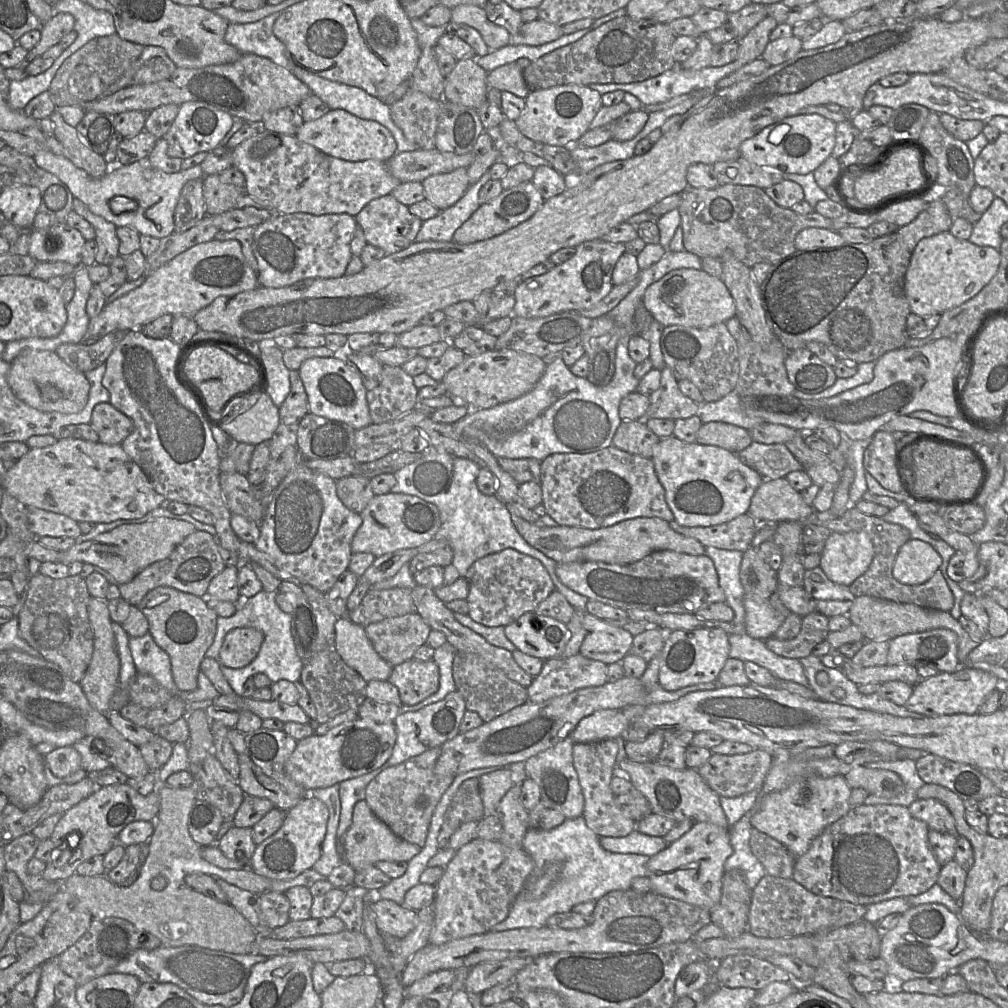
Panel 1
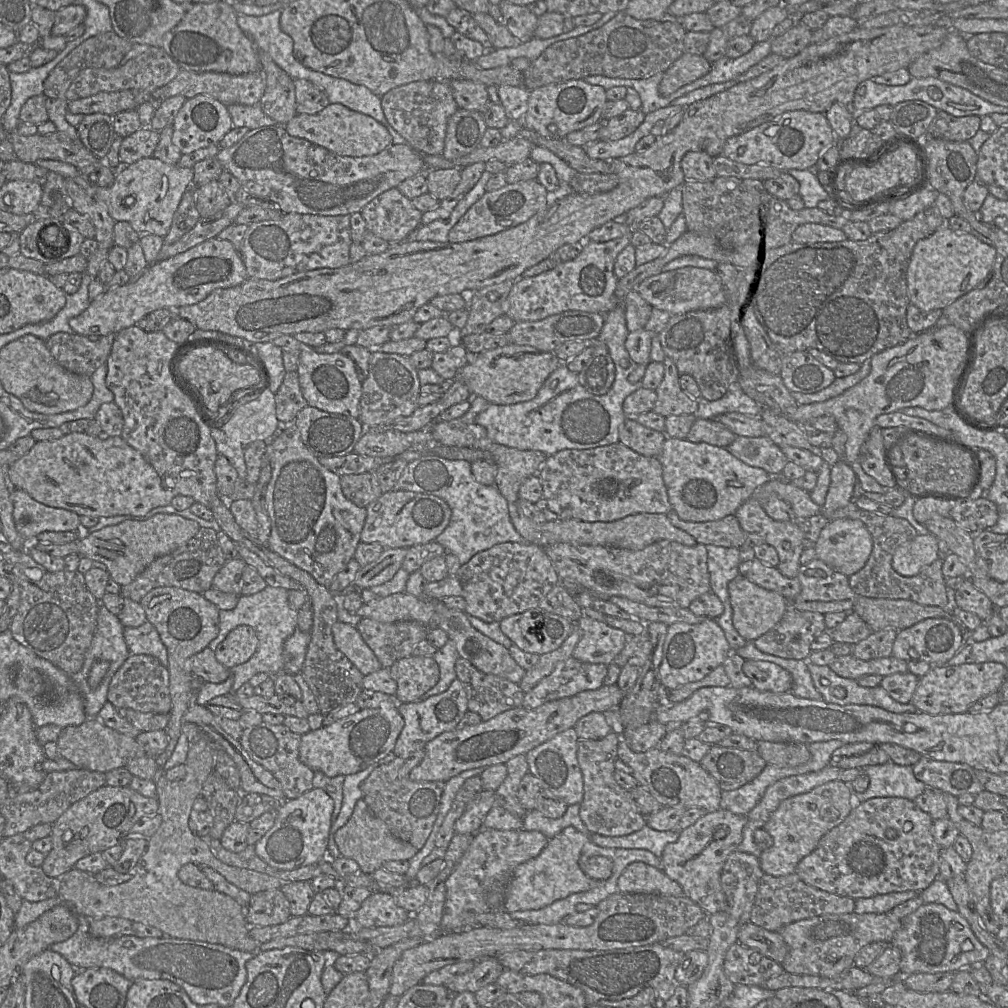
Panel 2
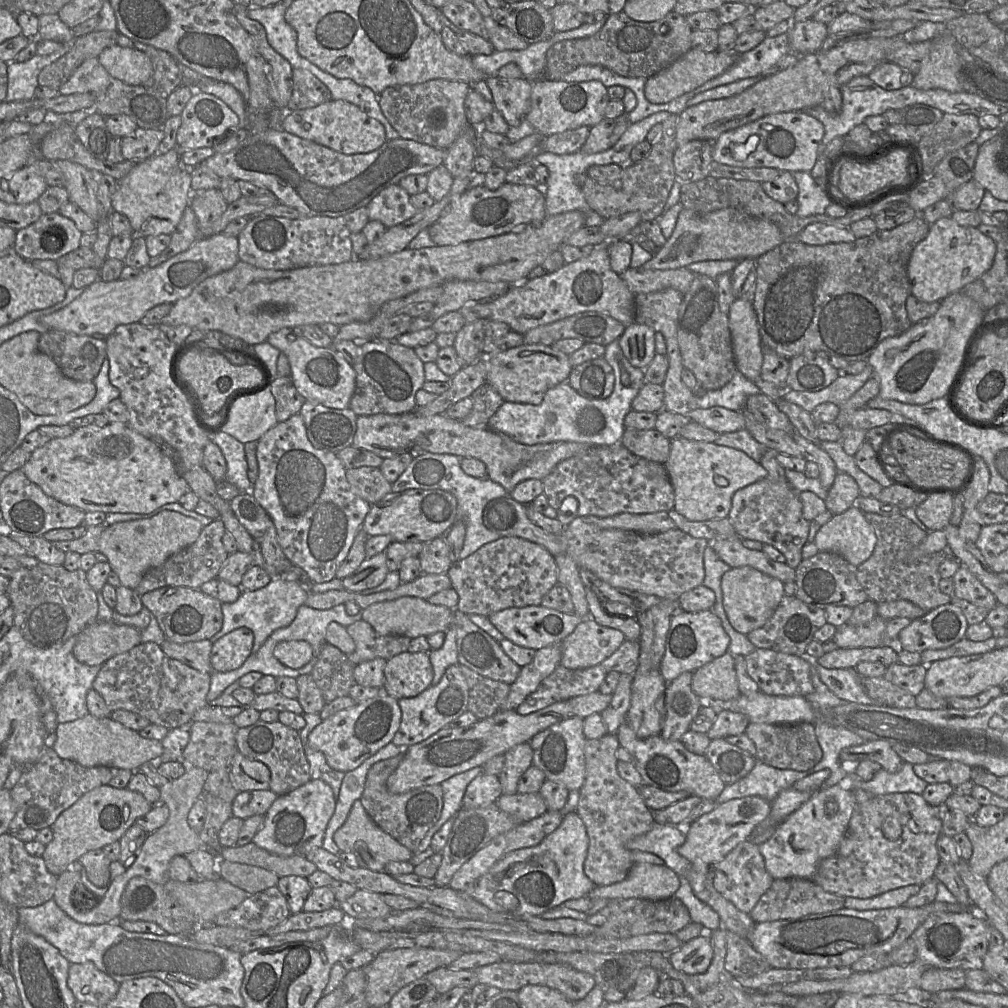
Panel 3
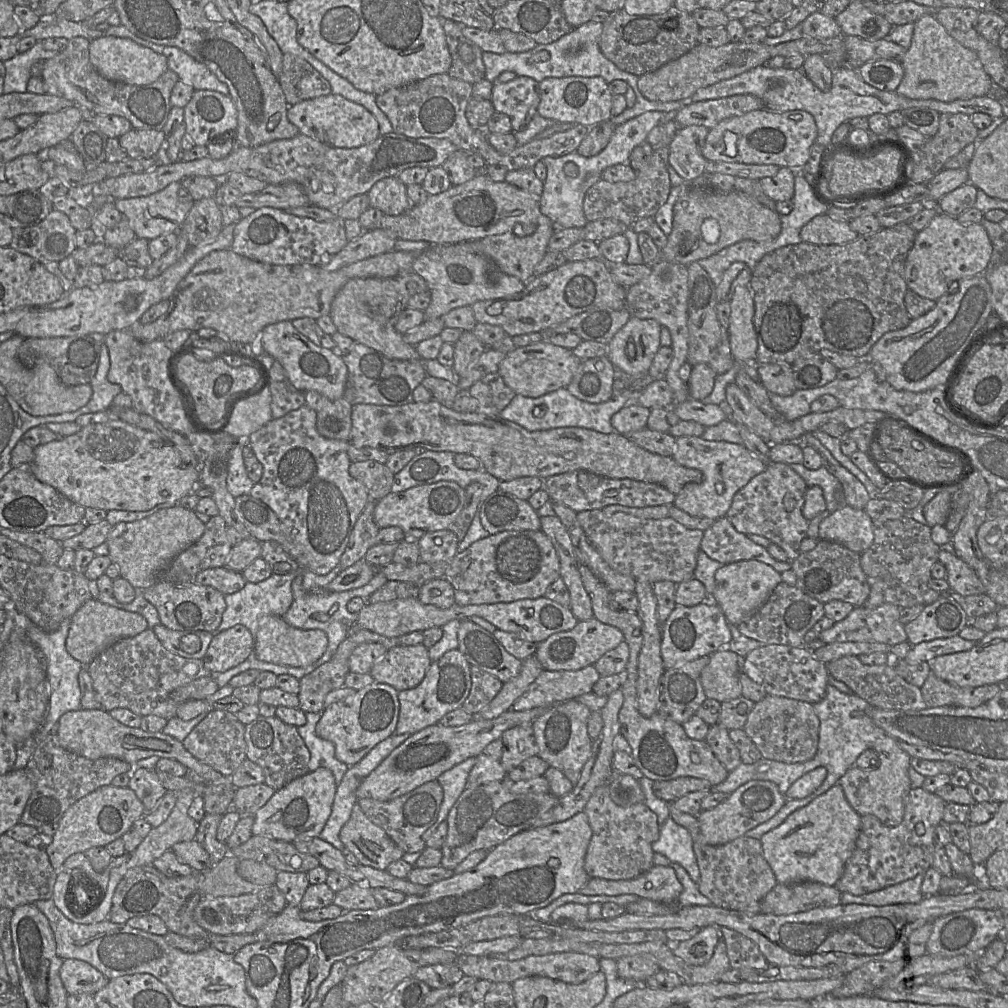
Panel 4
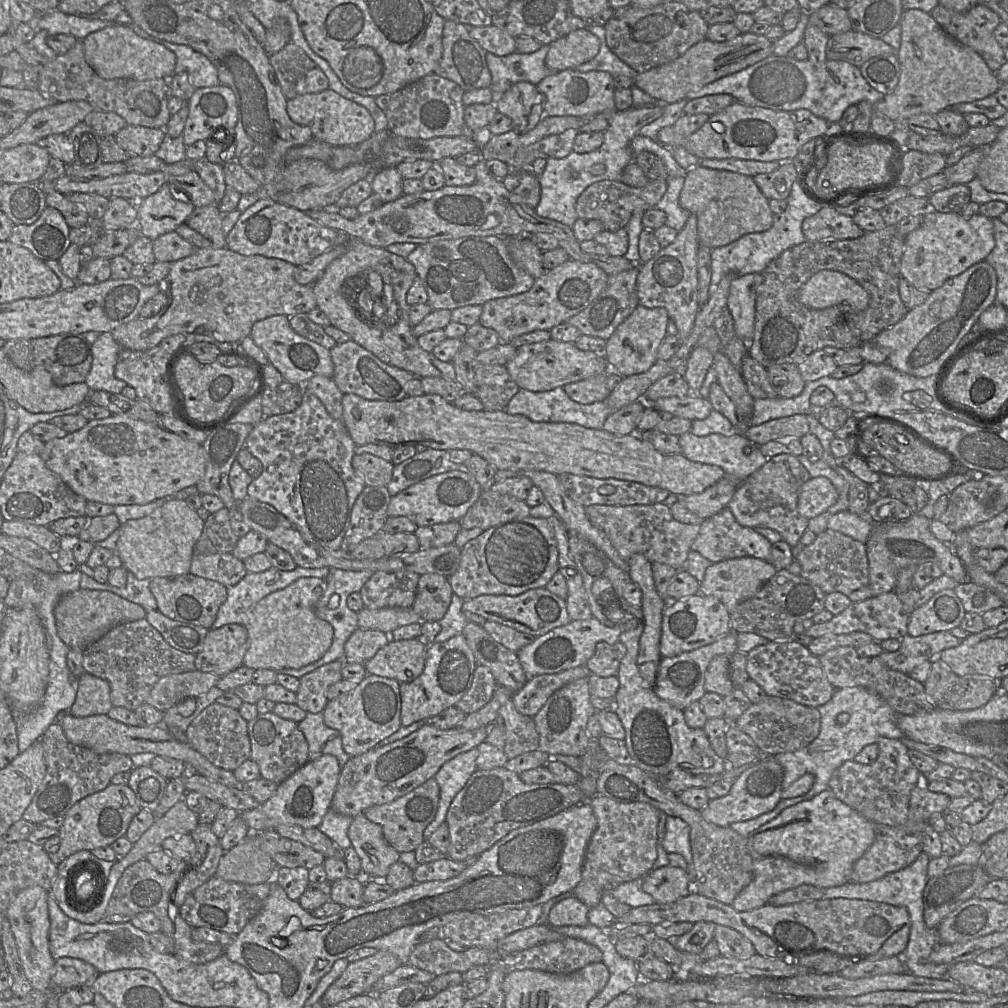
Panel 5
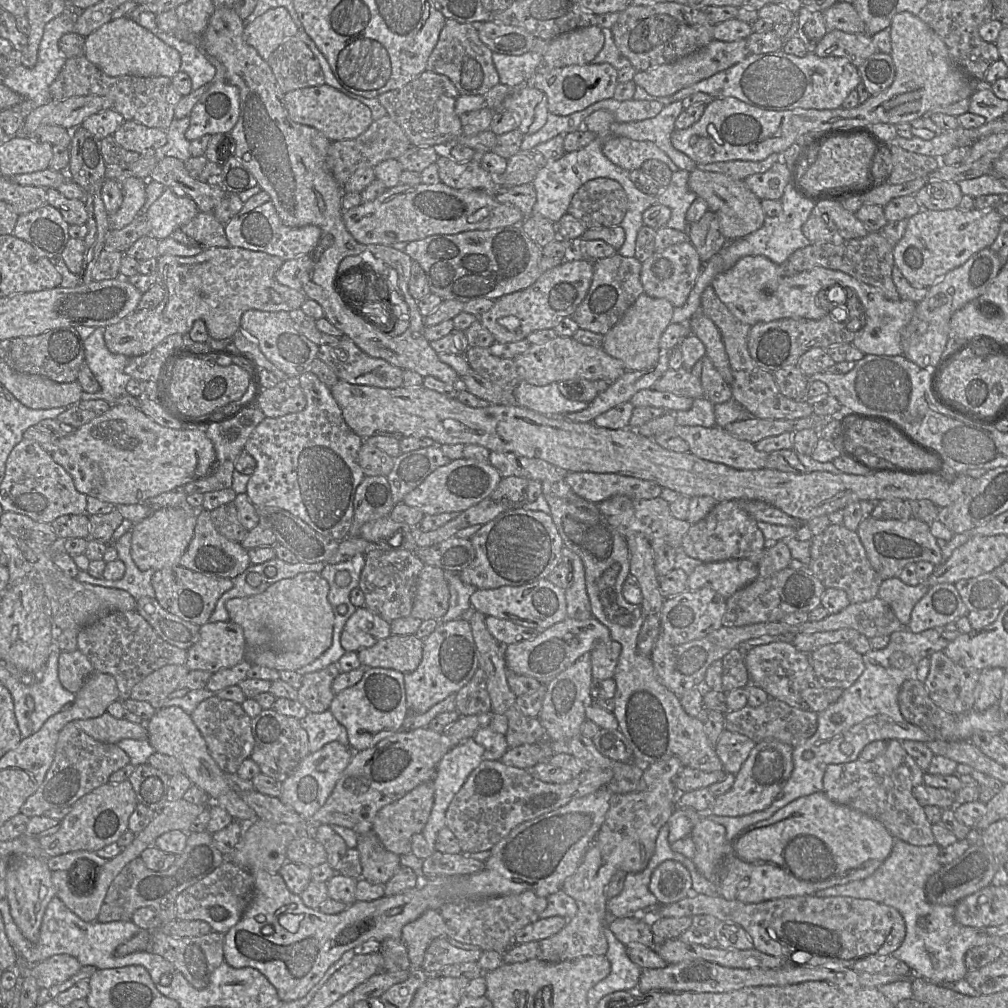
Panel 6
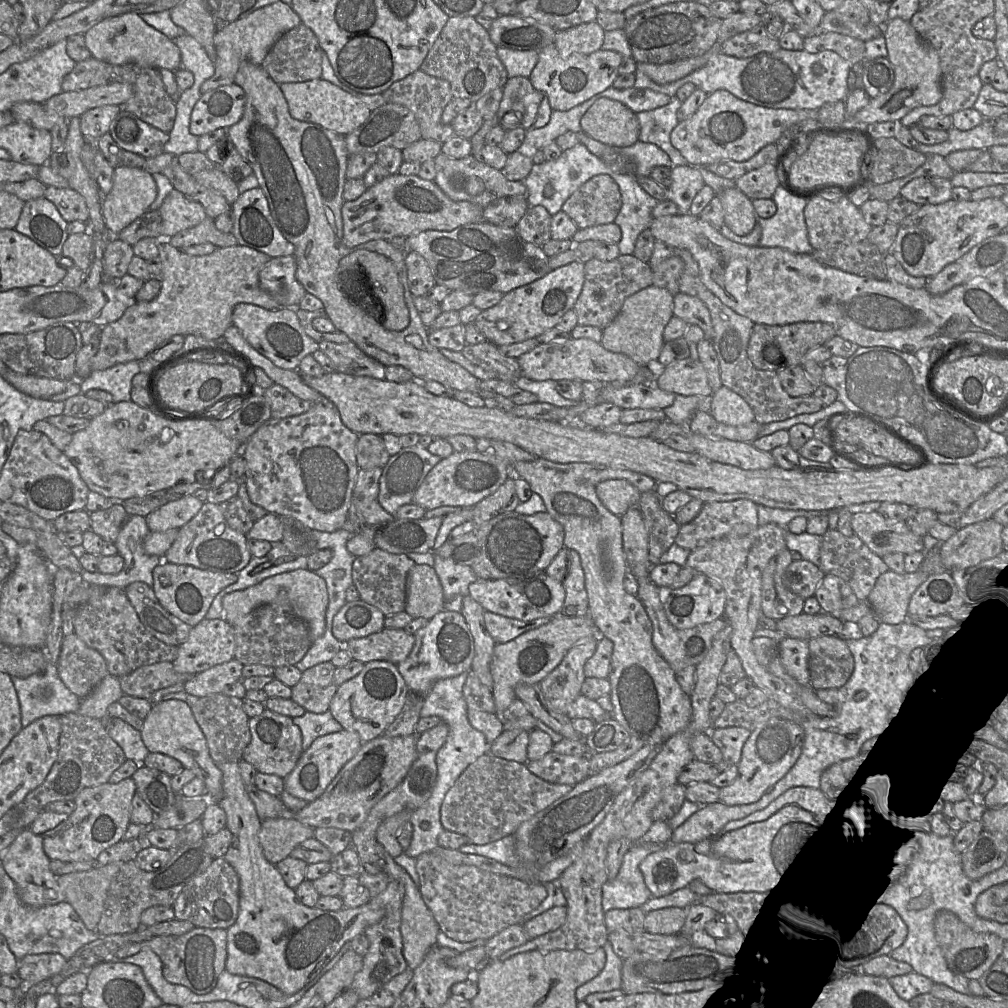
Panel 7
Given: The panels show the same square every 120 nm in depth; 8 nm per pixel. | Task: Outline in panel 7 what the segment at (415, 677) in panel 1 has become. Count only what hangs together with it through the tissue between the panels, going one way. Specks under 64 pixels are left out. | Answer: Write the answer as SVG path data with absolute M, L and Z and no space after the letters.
M385 627L366 637L344 643L353 659L368 663L383 660L398 664L407 659L415 644L415 636L404 629Z

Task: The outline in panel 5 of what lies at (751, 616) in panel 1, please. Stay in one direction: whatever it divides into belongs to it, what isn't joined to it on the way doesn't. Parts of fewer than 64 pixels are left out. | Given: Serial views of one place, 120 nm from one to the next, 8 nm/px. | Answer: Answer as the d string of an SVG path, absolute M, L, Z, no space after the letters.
M740 557L710 565L699 593L719 599L731 613L741 602L753 597L775 575L770 563L754 557Z

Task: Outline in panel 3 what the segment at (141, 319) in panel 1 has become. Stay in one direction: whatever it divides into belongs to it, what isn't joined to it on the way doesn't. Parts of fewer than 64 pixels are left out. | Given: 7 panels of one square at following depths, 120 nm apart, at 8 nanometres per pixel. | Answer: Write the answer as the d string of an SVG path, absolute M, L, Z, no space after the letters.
M224 234L200 237L186 251L154 268L147 266L135 277L111 282L98 279L67 306L44 316L42 324L49 330L108 336L119 325L139 322L149 309L162 303L173 304L188 296L206 278L231 269L238 261L237 237Z

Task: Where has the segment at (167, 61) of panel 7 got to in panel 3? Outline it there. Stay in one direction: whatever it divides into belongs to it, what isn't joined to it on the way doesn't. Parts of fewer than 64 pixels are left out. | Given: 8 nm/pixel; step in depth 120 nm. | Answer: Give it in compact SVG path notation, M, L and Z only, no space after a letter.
M118 44L104 49L98 61L112 77L128 85L143 84L153 73L153 65L147 54Z

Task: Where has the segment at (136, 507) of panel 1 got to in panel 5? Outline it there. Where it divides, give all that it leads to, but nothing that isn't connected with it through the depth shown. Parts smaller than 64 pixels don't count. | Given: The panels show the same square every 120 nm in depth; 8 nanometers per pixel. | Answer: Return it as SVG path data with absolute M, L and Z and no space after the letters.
M119 414L90 420L80 430L46 442L40 456L45 465L60 476L76 494L87 501L113 506L145 505L156 499L172 496L186 487L196 486L203 478L206 469L202 444L167 431L158 423L145 422Z

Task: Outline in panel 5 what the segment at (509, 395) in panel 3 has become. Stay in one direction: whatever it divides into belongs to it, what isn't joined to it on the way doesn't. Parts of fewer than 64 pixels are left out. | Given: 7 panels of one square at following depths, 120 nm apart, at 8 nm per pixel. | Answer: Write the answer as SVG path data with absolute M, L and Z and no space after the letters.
M553 339L521 346L506 364L506 368L520 389L532 392L550 391L603 372L610 372L609 362L601 353L583 351L574 343Z

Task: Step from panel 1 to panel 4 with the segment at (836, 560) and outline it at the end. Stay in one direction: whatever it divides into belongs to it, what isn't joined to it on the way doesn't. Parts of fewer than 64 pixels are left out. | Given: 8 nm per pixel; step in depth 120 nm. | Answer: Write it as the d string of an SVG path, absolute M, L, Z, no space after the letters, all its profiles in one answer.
M840 506L819 526L819 539L834 541L862 554L873 543L873 520L864 509Z

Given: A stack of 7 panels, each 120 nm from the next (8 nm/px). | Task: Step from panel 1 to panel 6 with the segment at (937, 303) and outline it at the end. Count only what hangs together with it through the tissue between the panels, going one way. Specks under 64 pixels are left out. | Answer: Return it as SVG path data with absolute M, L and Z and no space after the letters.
M921 209L908 219L902 239L894 246L894 263L912 286L929 288L949 271L964 264L972 255L990 247L998 236L1003 220L996 209Z

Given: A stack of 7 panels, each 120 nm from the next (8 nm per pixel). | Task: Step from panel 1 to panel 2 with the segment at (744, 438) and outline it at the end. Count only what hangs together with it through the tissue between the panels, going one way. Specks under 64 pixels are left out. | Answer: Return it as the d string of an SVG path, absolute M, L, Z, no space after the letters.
M697 418L686 440L693 443L707 443L726 448L736 439L736 435L718 420Z

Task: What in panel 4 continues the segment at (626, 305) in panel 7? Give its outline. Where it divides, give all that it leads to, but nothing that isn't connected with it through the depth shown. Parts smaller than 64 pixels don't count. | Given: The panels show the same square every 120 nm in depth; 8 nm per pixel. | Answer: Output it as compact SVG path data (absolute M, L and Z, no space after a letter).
M630 317L608 343L607 357L615 369L631 376L645 376L661 347L662 326L653 319Z

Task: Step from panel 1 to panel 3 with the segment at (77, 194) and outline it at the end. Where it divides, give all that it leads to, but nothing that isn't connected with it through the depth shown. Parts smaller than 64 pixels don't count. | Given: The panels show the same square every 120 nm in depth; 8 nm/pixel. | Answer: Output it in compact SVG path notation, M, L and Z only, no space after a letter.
M175 147L165 154L155 154L152 157L135 163L130 172L117 182L117 189L111 197L114 212L125 215L135 236L171 235L179 224L184 210L191 200L191 168L182 160L182 151Z

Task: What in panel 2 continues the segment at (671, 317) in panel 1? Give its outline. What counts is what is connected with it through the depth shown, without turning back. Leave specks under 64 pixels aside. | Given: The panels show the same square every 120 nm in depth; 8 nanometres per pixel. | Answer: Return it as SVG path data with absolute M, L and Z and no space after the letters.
M684 267L661 272L643 280L634 290L653 308L669 312L672 316L690 311L725 308L727 295L718 275L708 269Z

